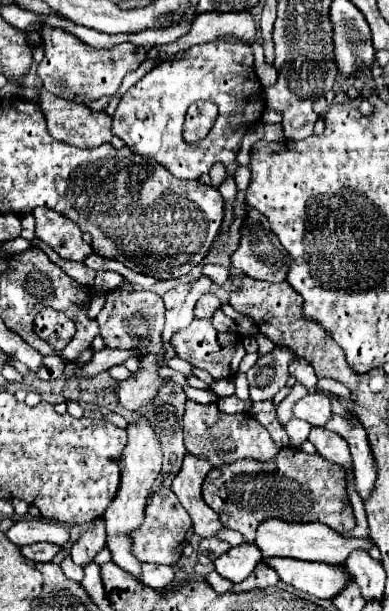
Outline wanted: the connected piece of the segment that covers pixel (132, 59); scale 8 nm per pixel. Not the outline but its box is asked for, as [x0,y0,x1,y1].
[38,24,146,104]

